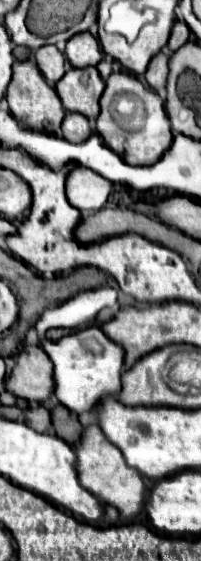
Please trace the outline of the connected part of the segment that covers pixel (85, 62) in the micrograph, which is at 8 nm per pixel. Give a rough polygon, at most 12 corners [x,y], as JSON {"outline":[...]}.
{"outline":[[92,33],[74,35],[64,57],[72,67],[94,67],[102,51]]}

